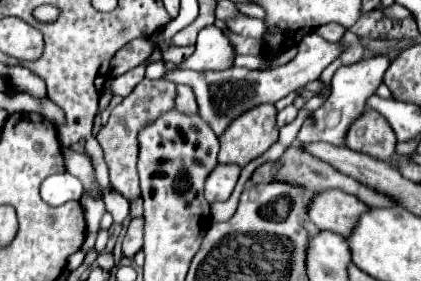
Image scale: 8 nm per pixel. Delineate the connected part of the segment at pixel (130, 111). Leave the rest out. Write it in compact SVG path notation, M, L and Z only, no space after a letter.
M143 79L141 83L135 85L135 89L113 109L111 119L107 121L107 125L97 133L97 141L103 147L105 153L105 161L109 167L109 177L111 177L111 187L115 191L119 191L123 197L127 197L129 201L139 197L139 177L137 177L137 133L149 125L151 121L155 121L161 113L167 113L169 109L175 107L175 85L171 81L163 81L163 79Z

